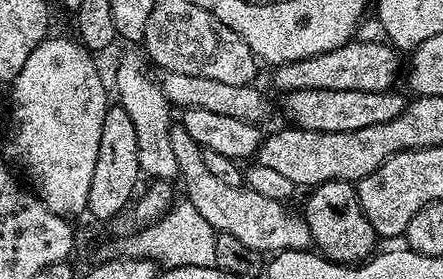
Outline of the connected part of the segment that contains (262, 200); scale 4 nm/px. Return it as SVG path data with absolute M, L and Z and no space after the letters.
M174 124L167 138L177 160L178 176L183 179L186 200L204 216L216 232L227 233L240 239L247 247L262 253L277 254L286 249L311 249L313 242L307 222L298 212L290 213L282 201L269 199L251 188L229 187L210 174L205 166L202 146L198 145L182 124Z

